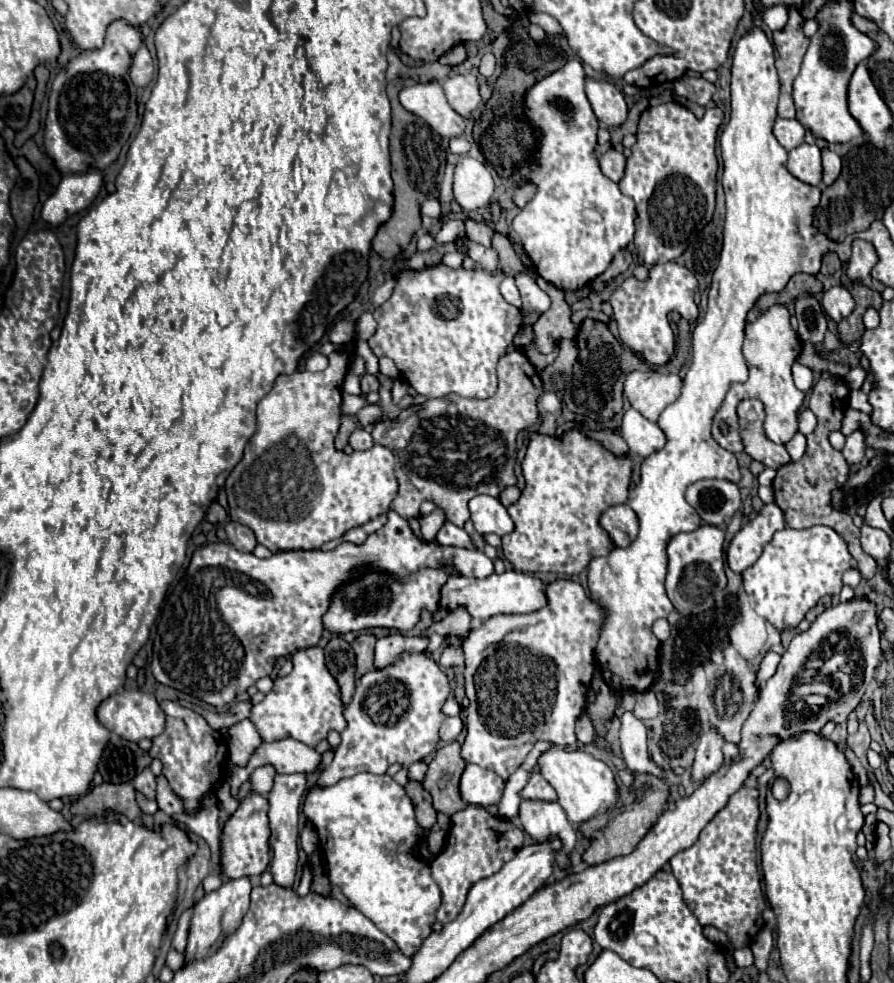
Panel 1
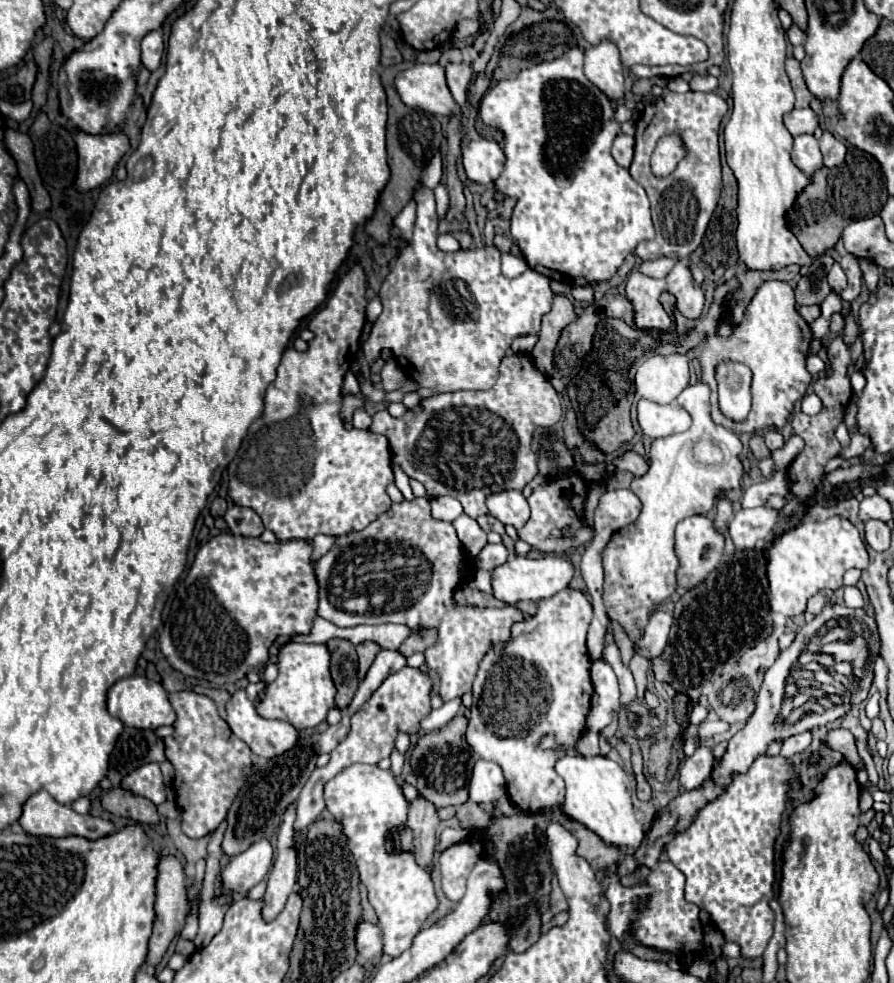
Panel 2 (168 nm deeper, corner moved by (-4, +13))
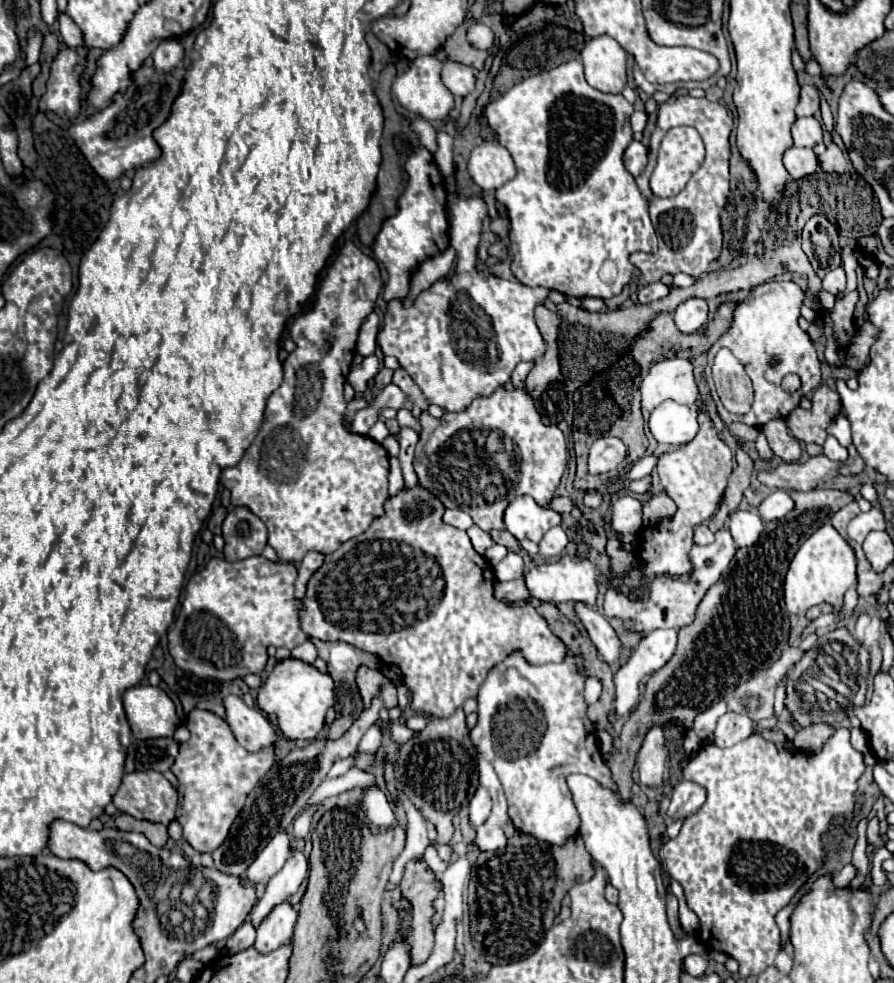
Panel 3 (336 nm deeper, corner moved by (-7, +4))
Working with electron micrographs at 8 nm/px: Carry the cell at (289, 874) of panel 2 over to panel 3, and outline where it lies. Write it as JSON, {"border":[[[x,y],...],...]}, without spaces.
{"border":[[[284,902],[272,910],[272,914],[260,924],[256,936],[256,950],[266,954],[274,948],[286,946],[292,938],[292,930],[296,924],[296,912],[290,902]]]}

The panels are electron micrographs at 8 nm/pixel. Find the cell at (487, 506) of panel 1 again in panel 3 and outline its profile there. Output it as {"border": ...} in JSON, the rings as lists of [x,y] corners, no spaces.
{"border":[[[518,496],[506,508],[504,524],[516,540],[528,538],[532,542],[540,542],[546,530],[562,524],[562,516],[552,508],[538,506],[532,496]]]}

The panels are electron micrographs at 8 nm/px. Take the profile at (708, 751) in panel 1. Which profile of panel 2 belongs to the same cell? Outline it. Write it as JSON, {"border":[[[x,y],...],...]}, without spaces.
{"border":[[[697,747],[697,751],[685,761],[685,765],[681,767],[679,775],[681,775],[681,785],[685,789],[695,789],[699,787],[711,773],[713,769],[713,749],[711,747]]]}

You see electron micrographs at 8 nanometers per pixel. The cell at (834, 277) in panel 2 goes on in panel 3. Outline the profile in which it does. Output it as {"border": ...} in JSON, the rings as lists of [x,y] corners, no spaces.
{"border":[[[838,266],[834,270],[830,270],[824,278],[822,278],[822,288],[832,292],[834,296],[842,294],[844,288],[846,288],[846,274],[844,274],[844,268]]]}

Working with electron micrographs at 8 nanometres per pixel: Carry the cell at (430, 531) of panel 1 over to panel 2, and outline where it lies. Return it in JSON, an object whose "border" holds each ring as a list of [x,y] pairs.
{"border":[[[435,497],[431,499],[431,515],[439,521],[455,521],[463,513],[461,503],[455,497]]]}

